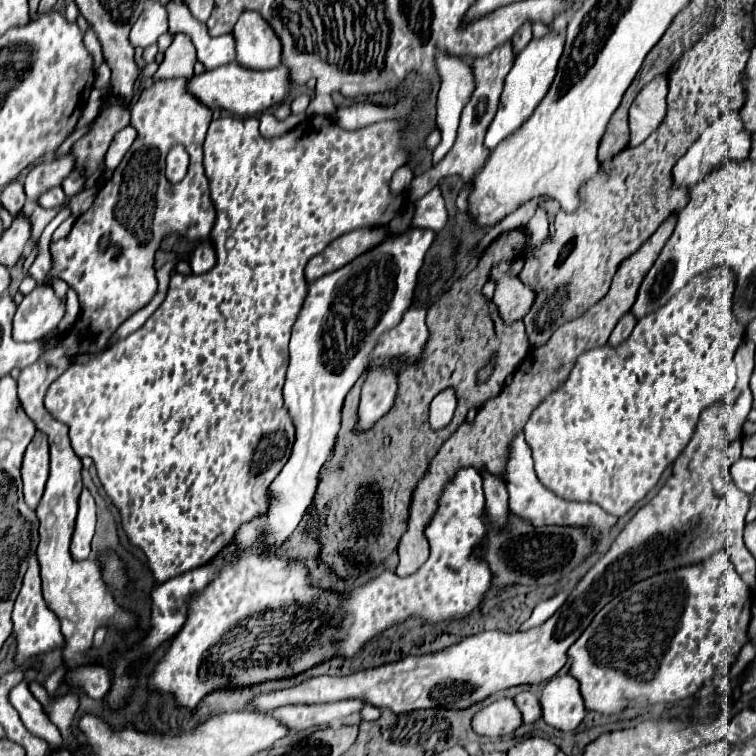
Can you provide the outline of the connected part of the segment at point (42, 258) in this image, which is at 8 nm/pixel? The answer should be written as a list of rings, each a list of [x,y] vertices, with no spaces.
[[[70,207],[63,208],[47,225],[38,241],[38,254],[31,267],[25,272],[26,276],[33,277],[41,283],[51,269],[51,256],[49,245],[52,235],[57,227],[71,215]]]

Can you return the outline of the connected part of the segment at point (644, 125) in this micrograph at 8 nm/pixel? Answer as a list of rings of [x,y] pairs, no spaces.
[[[661,75],[653,79],[649,85],[641,89],[631,111],[629,111],[629,127],[631,139],[629,147],[641,145],[663,121],[667,111],[667,77]]]

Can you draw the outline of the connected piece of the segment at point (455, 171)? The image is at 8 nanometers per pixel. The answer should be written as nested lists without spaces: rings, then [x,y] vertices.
[[[511,41],[509,43],[503,43],[501,47],[497,47],[497,51],[491,51],[489,55],[485,57],[477,57],[471,61],[471,67],[473,69],[473,77],[475,77],[475,91],[471,93],[467,105],[463,107],[463,113],[461,113],[461,123],[459,123],[459,131],[457,131],[457,139],[455,139],[455,145],[451,147],[451,151],[437,163],[437,169],[443,177],[461,177],[465,183],[473,181],[475,175],[483,169],[487,157],[489,157],[489,149],[485,149],[483,145],[483,137],[485,137],[485,131],[491,123],[491,119],[495,117],[497,113],[497,105],[499,105],[499,95],[503,91],[503,81],[509,73],[509,69],[513,67],[513,61],[515,61],[515,55],[513,55],[513,45]]]

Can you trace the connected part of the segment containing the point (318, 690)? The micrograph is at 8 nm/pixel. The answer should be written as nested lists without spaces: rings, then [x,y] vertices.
[[[745,339],[735,353],[735,391],[731,391],[699,415],[695,433],[689,445],[673,463],[667,483],[645,507],[635,513],[635,517],[611,543],[609,551],[587,571],[587,575],[571,591],[563,607],[549,621],[535,629],[515,633],[483,631],[443,651],[419,657],[409,655],[397,663],[359,671],[349,677],[313,677],[297,687],[255,697],[253,709],[267,713],[279,705],[289,703],[311,705],[341,699],[361,699],[379,709],[387,707],[397,715],[415,709],[433,709],[433,701],[435,707],[443,709],[467,709],[509,687],[547,683],[567,663],[567,649],[571,647],[571,643],[581,637],[581,631],[585,631],[591,619],[617,593],[625,591],[641,579],[647,579],[649,575],[701,563],[719,549],[727,552],[741,579],[755,591],[755,557],[747,551],[743,543],[745,515],[751,504],[751,496],[733,485],[729,467],[735,459],[731,459],[725,451],[725,447],[729,449],[733,441],[731,431],[737,431],[737,441],[741,441],[741,427],[747,419],[747,413],[751,411],[749,377],[753,373],[753,353],[755,343]]]

